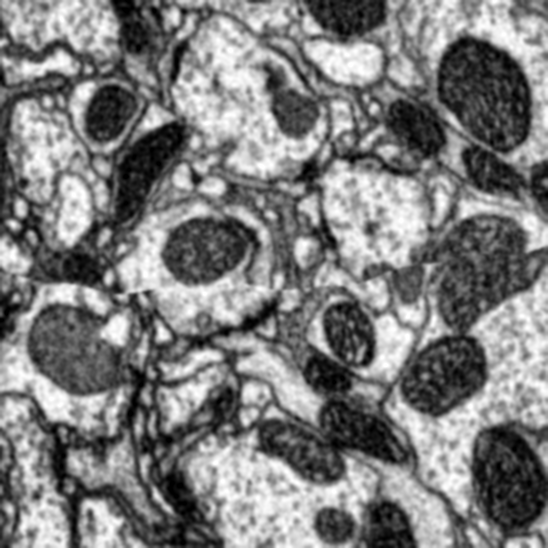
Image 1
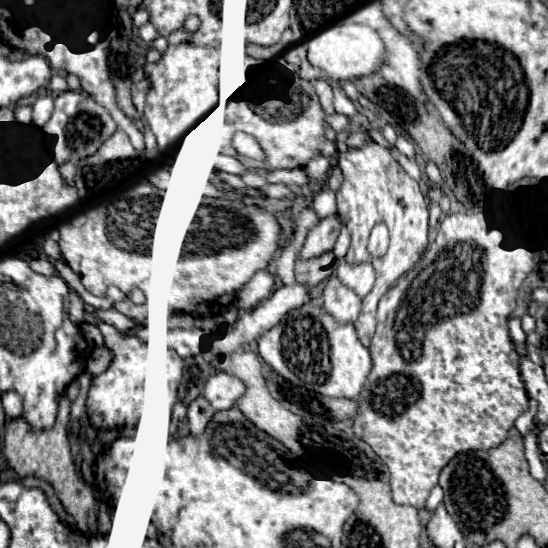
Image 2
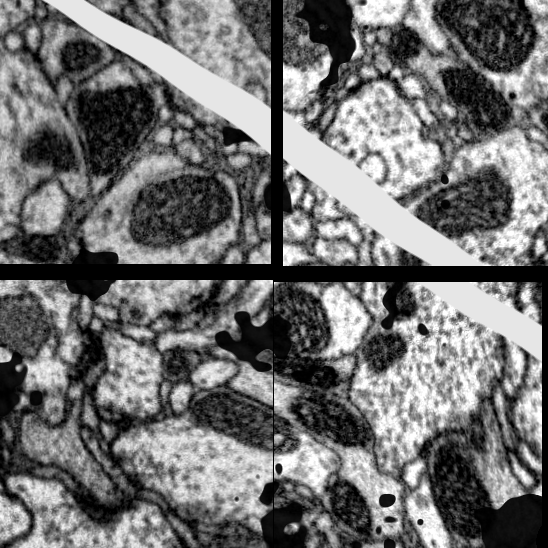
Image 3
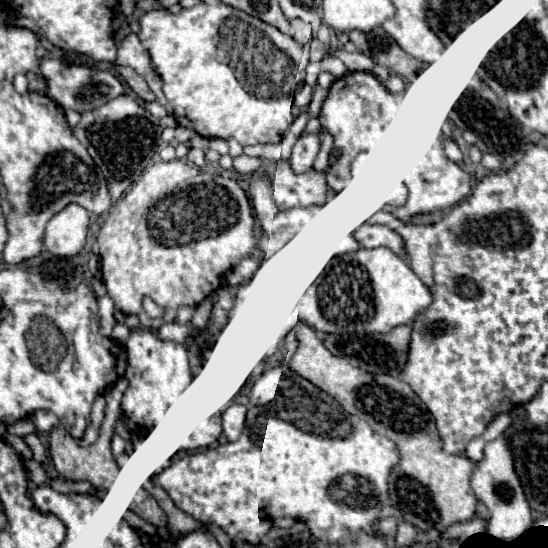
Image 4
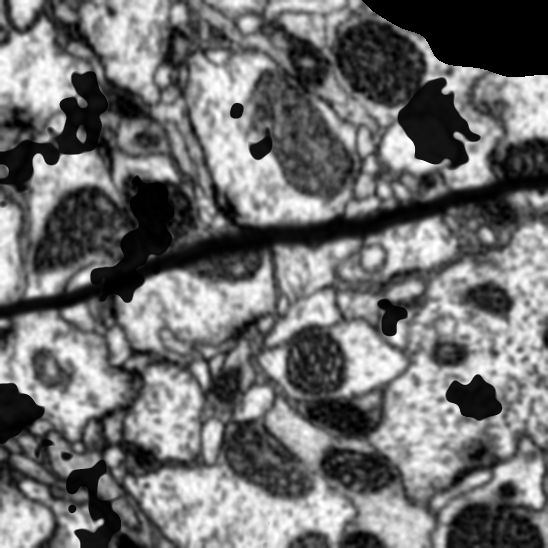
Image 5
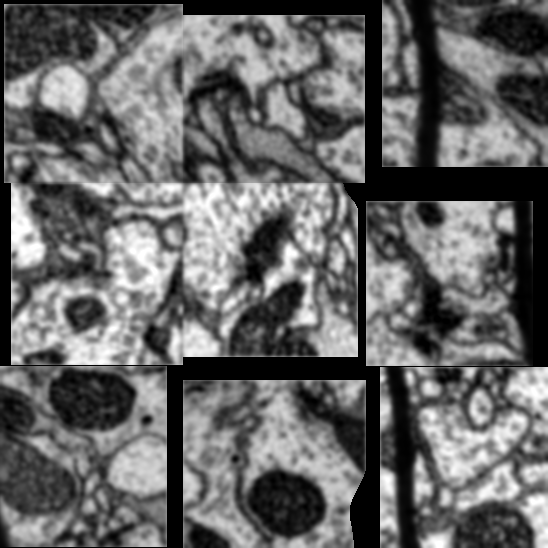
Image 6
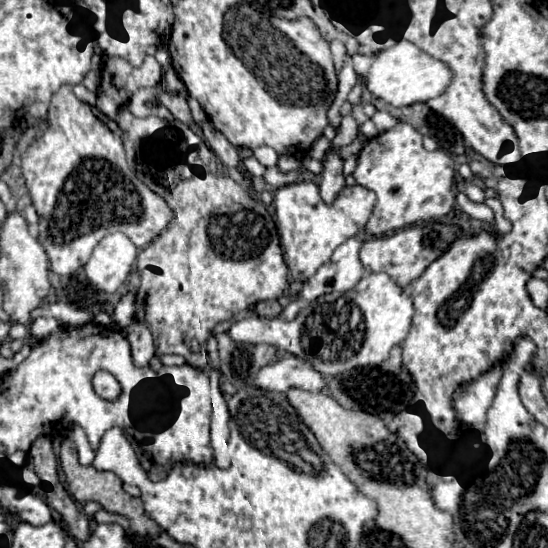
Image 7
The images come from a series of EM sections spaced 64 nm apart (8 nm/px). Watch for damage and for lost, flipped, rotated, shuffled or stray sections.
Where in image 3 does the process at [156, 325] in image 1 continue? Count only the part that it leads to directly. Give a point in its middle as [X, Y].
[138, 334]

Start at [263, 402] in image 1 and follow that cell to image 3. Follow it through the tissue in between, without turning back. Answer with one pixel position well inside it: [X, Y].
[215, 372]

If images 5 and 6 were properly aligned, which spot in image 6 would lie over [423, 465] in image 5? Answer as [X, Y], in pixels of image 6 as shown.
[210, 285]

